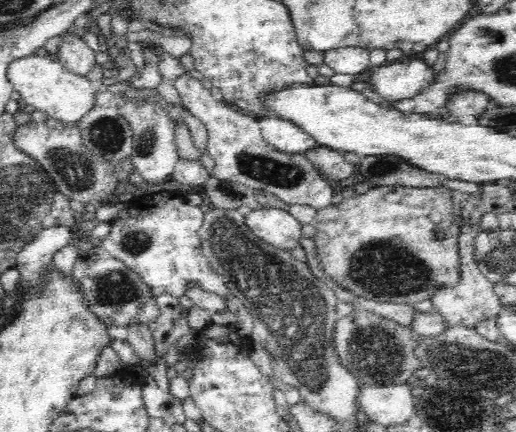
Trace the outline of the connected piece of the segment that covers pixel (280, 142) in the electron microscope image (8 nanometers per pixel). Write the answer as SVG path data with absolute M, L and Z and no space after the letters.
M258 117L261 135L267 144L284 154L304 154L317 144L300 128L279 118Z

